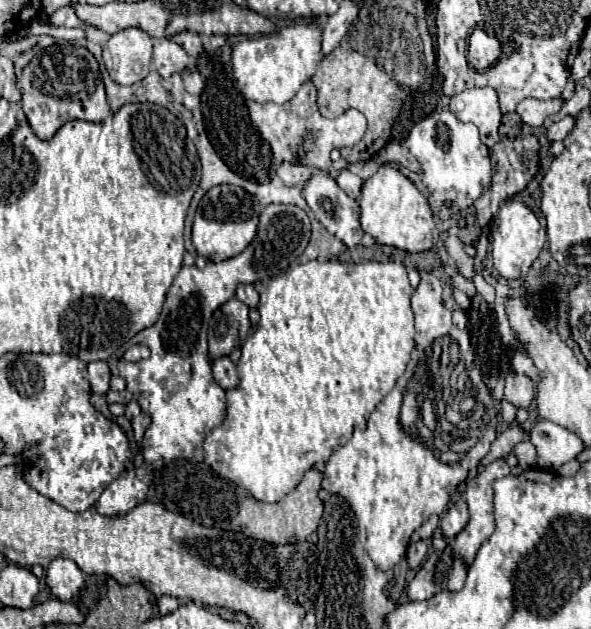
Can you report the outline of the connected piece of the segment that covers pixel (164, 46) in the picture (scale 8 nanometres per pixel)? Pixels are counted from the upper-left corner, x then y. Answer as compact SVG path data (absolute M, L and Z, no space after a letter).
M161 39L153 47L153 63L161 77L171 77L187 67L189 55L171 39Z

